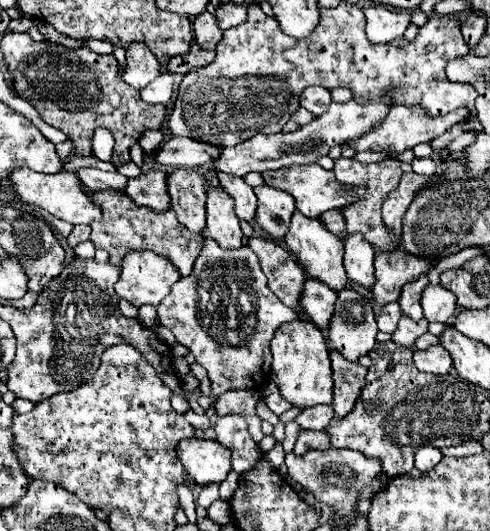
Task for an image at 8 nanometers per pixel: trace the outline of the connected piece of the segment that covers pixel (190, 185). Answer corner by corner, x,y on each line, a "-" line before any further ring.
177,168
167,176
171,210
189,231
201,234
206,226
207,178
195,168

